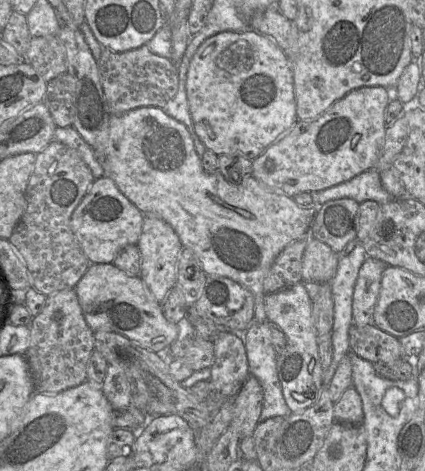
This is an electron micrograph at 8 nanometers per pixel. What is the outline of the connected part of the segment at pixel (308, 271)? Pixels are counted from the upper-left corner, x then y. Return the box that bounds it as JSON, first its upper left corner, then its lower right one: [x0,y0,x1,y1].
[302,237,339,283]

